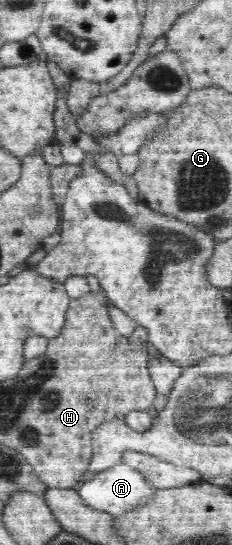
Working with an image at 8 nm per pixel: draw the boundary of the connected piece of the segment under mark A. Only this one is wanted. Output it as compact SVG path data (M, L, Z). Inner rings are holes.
M123 461L106 472L97 473L90 478L86 477L83 484L77 490L77 494L83 498L83 504L91 506L101 512L110 513L112 516L123 515L125 511L135 509L137 505L145 505L151 501L152 494L159 489L155 488L146 477L133 467L128 467Z

